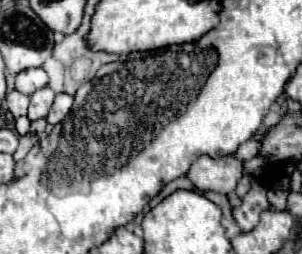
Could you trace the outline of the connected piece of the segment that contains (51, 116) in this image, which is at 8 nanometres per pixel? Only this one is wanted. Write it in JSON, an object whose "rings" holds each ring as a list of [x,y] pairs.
{"rings":[[[56,94],[56,100],[54,100],[54,104],[52,104],[46,120],[48,120],[50,124],[62,122],[64,116],[70,112],[72,102],[74,102],[74,96],[70,96],[70,94]]]}

